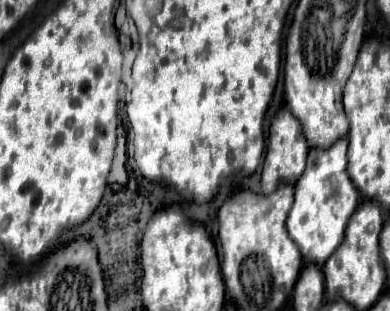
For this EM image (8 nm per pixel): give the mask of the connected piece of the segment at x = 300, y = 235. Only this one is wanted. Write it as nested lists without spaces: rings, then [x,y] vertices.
[[[340,138],[332,148],[322,150],[314,148],[308,154],[306,170],[300,180],[294,184],[296,198],[288,214],[288,234],[298,244],[306,264],[324,266],[328,256],[344,242],[344,232],[350,216],[360,204],[360,194],[346,174],[346,138]]]

